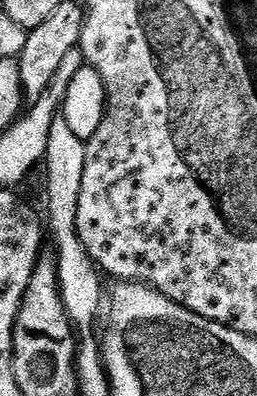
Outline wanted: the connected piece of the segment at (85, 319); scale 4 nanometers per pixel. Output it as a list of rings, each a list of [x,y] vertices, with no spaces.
[[[55,117],[52,129],[48,129],[48,145],[46,146],[46,211],[50,214],[48,231],[54,234],[54,243],[58,246],[56,258],[58,261],[58,284],[62,290],[62,301],[66,313],[75,328],[90,327],[99,322],[100,312],[104,307],[104,291],[102,295],[102,279],[97,267],[90,260],[90,255],[78,236],[74,224],[76,209],[80,201],[80,181],[84,177],[84,157],[86,156],[86,140],[76,137],[68,126],[68,121]]]

